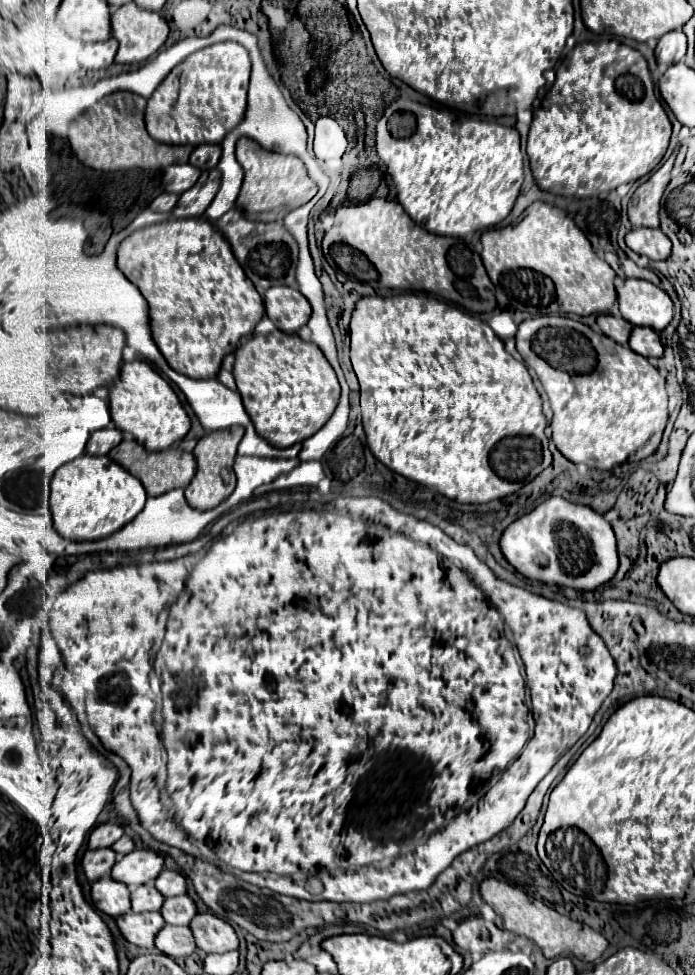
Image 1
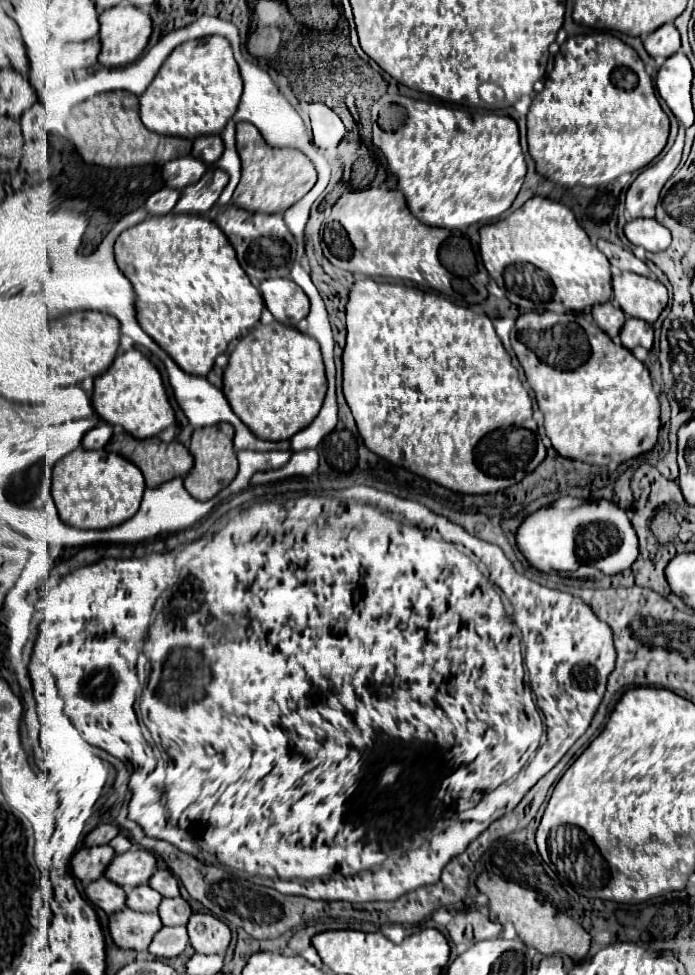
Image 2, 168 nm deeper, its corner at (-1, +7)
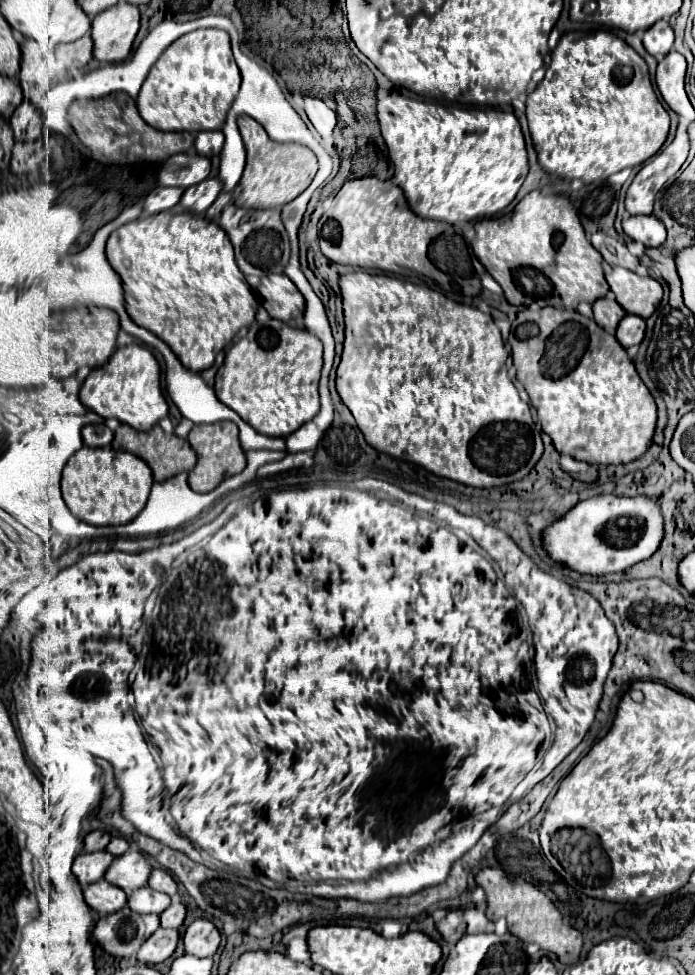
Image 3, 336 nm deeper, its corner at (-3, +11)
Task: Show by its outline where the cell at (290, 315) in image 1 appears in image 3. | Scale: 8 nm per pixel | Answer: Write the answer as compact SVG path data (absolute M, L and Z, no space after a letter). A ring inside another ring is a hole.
M266 275L256 289L262 307L280 321L298 319L304 313L304 297L286 275Z

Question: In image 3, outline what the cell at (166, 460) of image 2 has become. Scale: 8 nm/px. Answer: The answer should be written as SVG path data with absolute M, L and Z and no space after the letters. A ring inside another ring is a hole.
M118 425L118 429L114 431L114 441L112 441L114 449L120 449L120 451L130 451L134 455L138 455L140 459L144 459L152 473L154 473L154 481L164 481L164 479L170 479L182 471L190 471L194 465L196 465L196 453L194 449L190 447L190 443L186 439L180 439L176 435L166 435L160 425L154 425L150 431L136 431L128 425Z

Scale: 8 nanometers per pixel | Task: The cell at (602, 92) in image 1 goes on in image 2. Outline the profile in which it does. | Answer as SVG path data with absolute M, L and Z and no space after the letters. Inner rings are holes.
M610 33L578 35L560 45L554 69L540 95L534 95L528 111L528 149L536 171L564 187L606 185L624 173L644 169L666 145L670 133L668 115L662 111L652 79L638 53Z

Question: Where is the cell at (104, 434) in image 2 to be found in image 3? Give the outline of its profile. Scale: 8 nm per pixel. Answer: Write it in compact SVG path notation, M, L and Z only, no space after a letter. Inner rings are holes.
M86 425L82 429L82 441L88 447L108 447L112 437L114 435L106 425Z

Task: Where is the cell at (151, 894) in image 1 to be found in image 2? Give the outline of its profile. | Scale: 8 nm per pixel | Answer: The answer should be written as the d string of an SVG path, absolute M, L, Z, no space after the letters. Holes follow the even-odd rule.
M138 885L128 893L126 905L134 911L156 911L162 901L162 895L150 885Z

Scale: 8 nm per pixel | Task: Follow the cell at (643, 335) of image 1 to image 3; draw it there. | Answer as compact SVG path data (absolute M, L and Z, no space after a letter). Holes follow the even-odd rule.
M626 315L620 321L620 327L616 331L616 339L620 341L622 347L630 347L630 345L640 345L644 339L644 329L646 323L642 317L638 315Z

